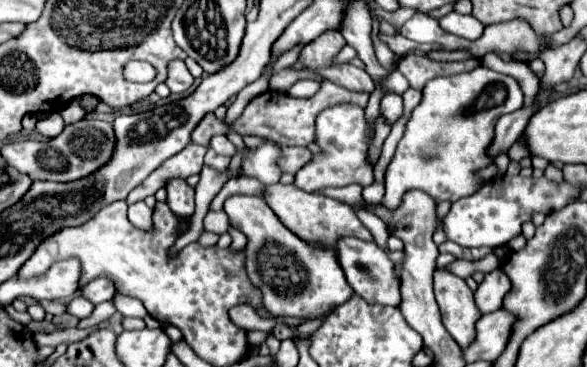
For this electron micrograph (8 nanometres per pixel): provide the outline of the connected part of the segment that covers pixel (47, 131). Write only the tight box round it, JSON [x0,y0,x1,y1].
[37,112,65,138]

